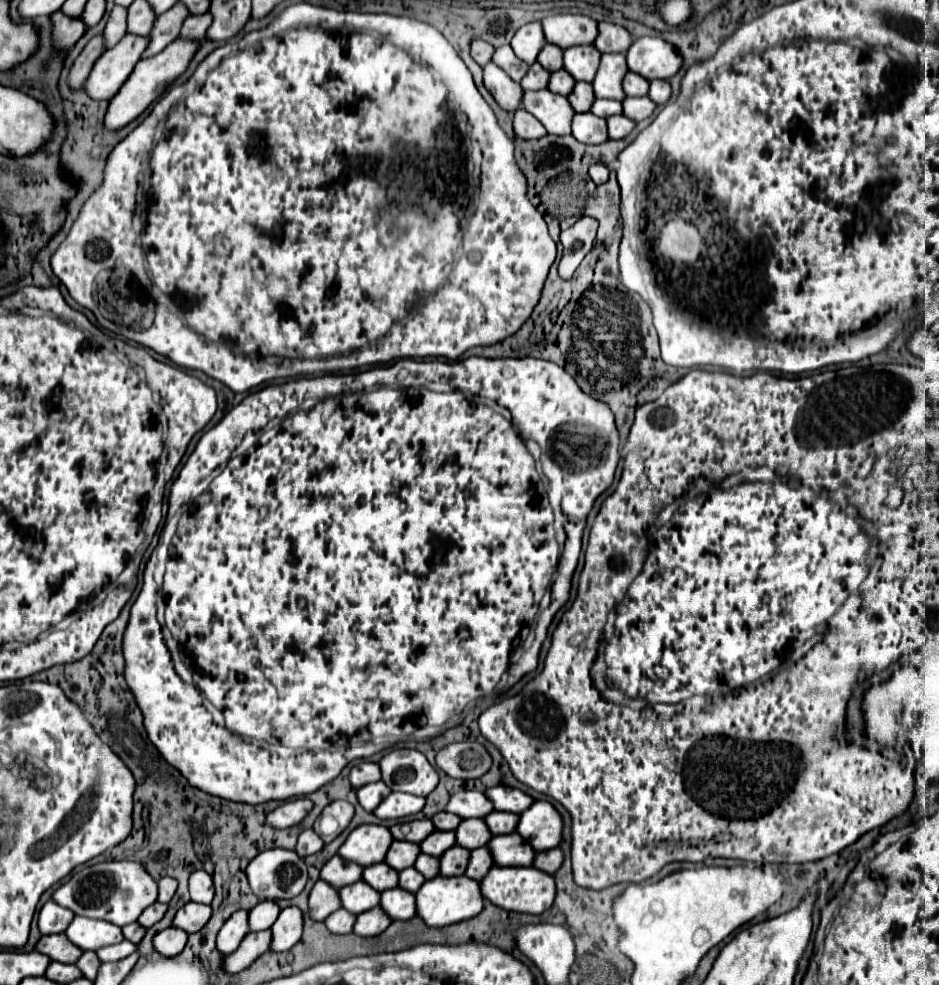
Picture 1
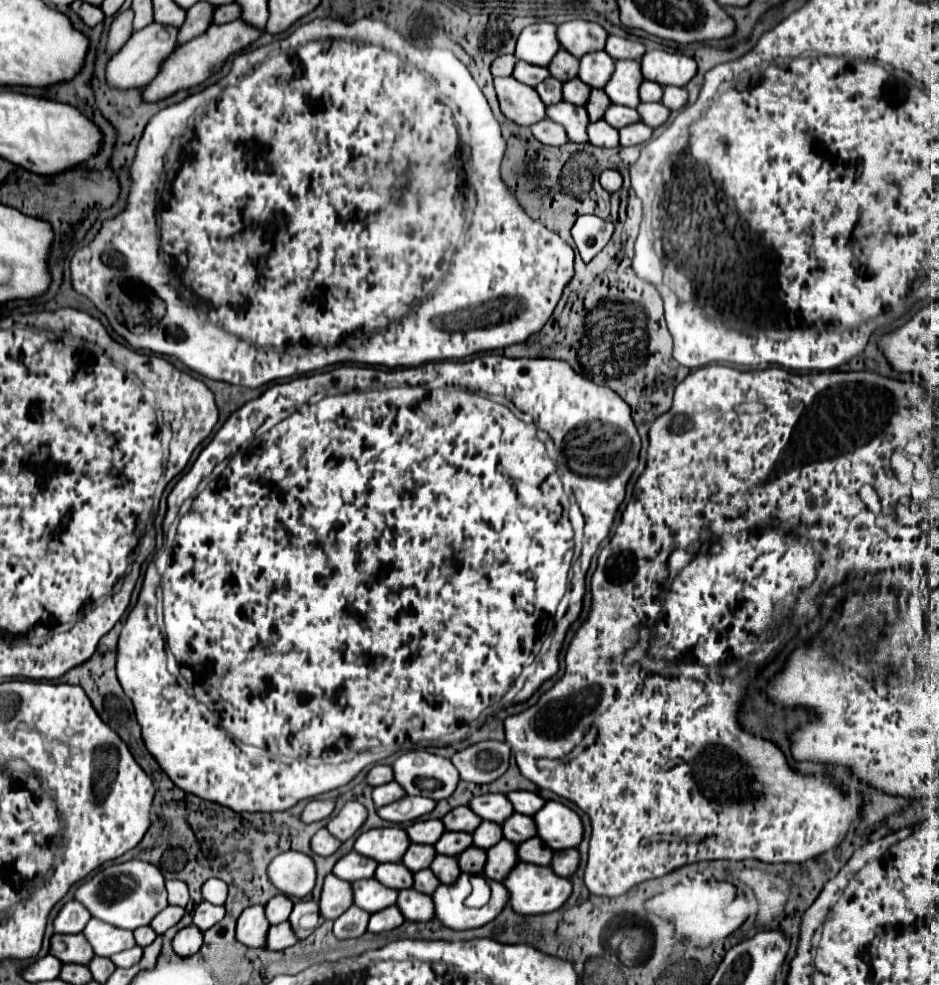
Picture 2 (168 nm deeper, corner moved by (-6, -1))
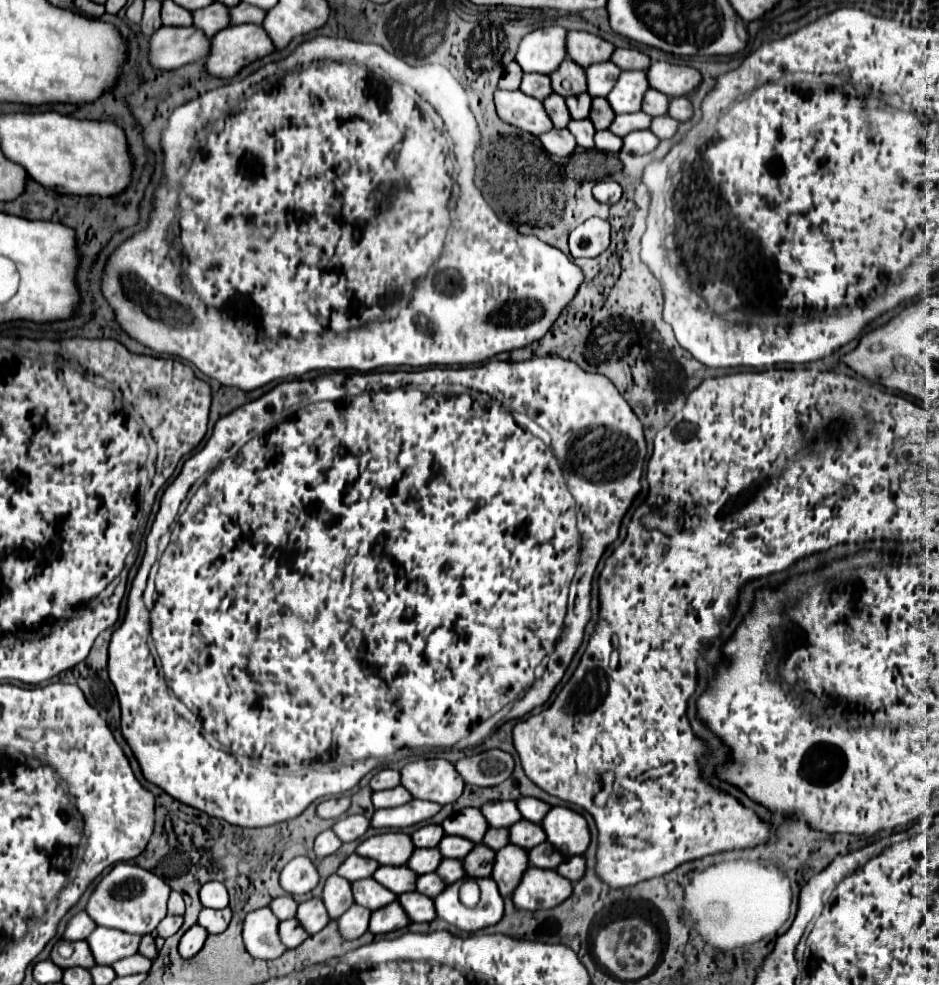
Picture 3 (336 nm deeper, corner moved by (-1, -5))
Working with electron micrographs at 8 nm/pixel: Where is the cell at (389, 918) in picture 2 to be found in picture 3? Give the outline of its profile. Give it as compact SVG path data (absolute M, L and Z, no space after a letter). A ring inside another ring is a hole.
M392 902L376 912L372 912L370 918L370 932L372 934L386 934L392 930L400 930L408 926L410 920L406 920L406 914L398 902Z

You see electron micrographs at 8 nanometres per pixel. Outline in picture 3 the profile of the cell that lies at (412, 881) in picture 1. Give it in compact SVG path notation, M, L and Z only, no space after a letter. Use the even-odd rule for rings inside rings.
M434 872L432 874L424 874L424 876L418 876L418 880L416 880L416 890L420 894L430 896L430 898L436 898L444 890L444 886L446 884Z

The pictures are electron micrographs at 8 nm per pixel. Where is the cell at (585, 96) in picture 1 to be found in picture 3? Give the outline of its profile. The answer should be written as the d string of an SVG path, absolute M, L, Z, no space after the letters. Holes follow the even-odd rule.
M592 98L592 110L590 110L590 120L596 130L604 130L610 126L610 120L614 118L612 108L608 106L606 98Z

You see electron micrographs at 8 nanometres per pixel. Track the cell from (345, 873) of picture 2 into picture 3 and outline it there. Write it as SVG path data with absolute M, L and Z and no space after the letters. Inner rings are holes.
M350 854L338 868L338 876L346 878L348 882L356 882L362 878L370 878L374 874L374 870L378 868L378 864L374 860L362 858L358 854Z

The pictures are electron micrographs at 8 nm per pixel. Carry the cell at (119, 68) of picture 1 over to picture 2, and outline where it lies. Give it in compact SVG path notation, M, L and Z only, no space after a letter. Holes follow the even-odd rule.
M149 24L147 28L133 32L129 42L111 58L107 66L107 82L111 88L143 88L161 70L161 64L177 50L177 28Z

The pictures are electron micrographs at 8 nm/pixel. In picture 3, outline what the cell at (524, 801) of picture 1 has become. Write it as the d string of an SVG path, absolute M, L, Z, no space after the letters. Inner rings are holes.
M520 798L516 800L516 806L522 814L522 818L530 820L530 822L542 822L542 818L546 816L546 812L550 810L550 804L538 800L538 798Z

